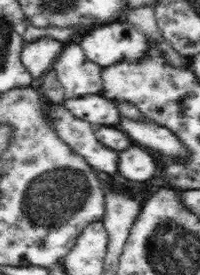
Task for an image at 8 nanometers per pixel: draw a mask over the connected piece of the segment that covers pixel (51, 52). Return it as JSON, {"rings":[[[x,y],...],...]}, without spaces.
{"rings":[[[43,37],[34,43],[28,43],[21,53],[22,64],[26,71],[33,76],[36,84],[46,72],[52,70],[52,66],[58,55],[63,52],[64,42],[56,38]]]}

